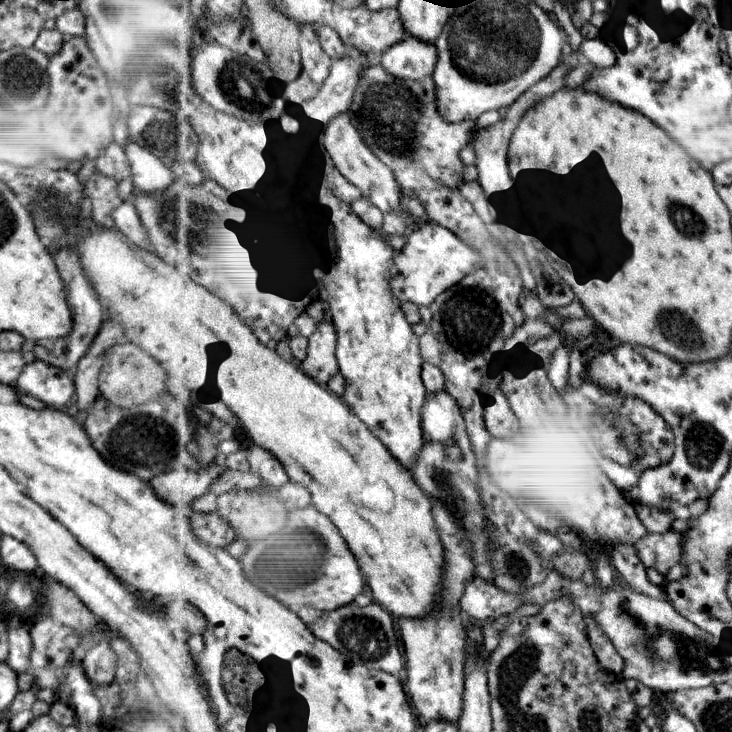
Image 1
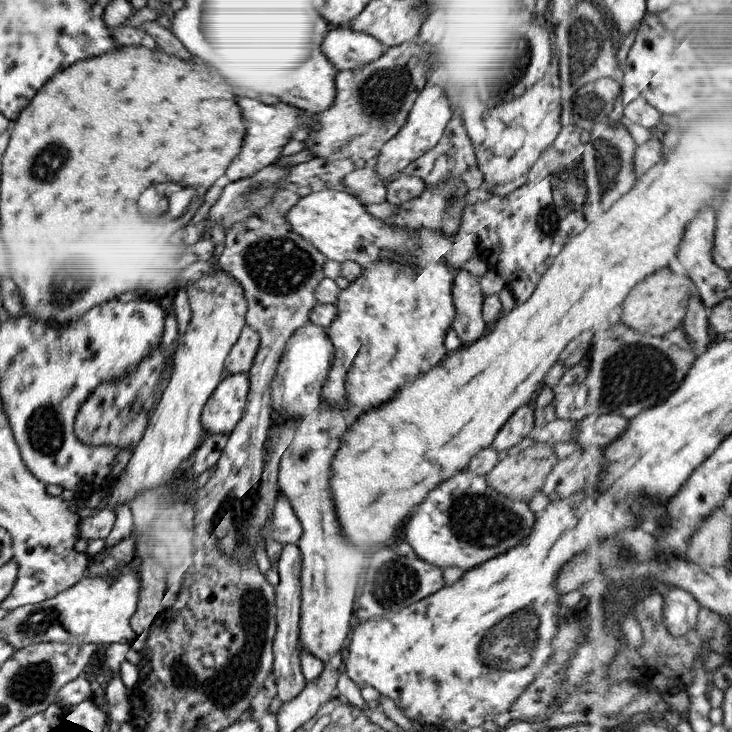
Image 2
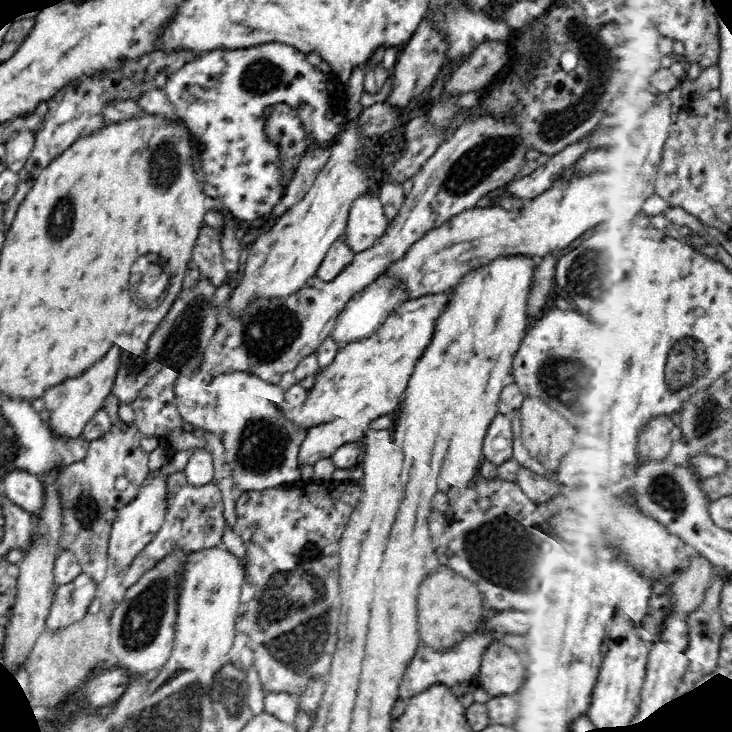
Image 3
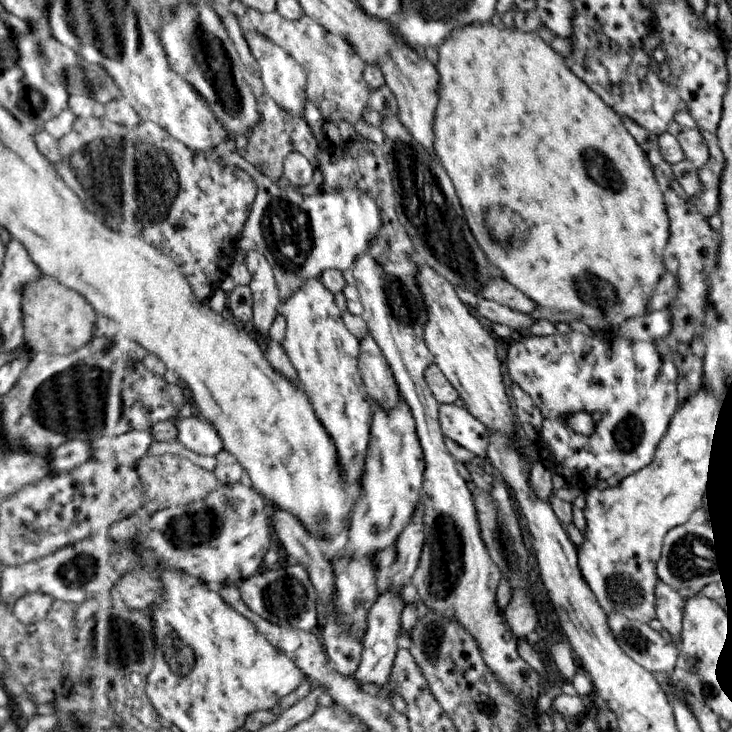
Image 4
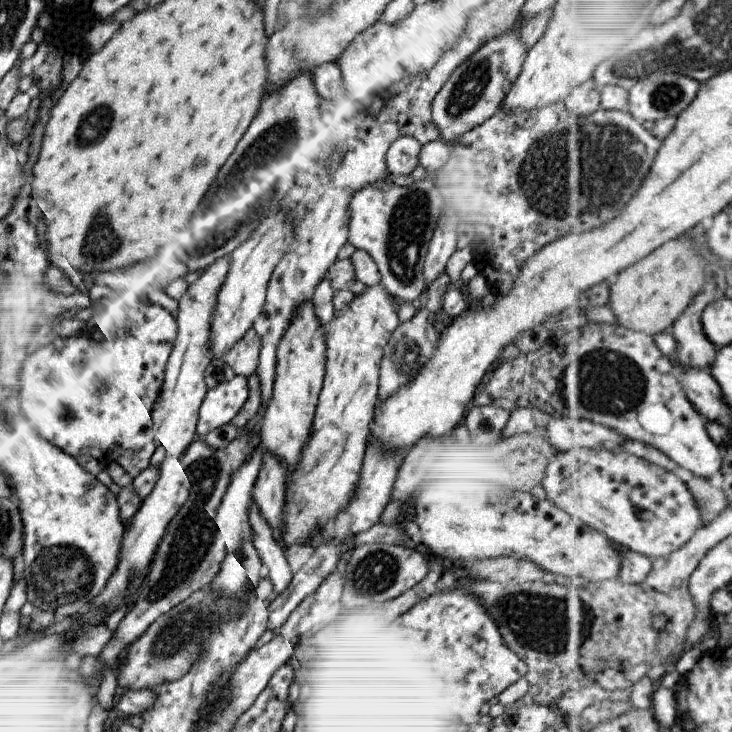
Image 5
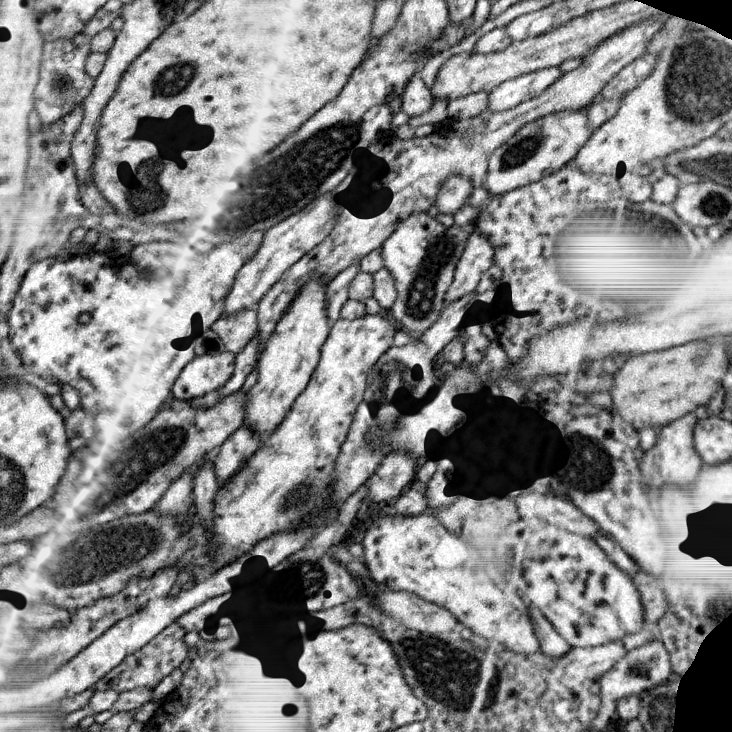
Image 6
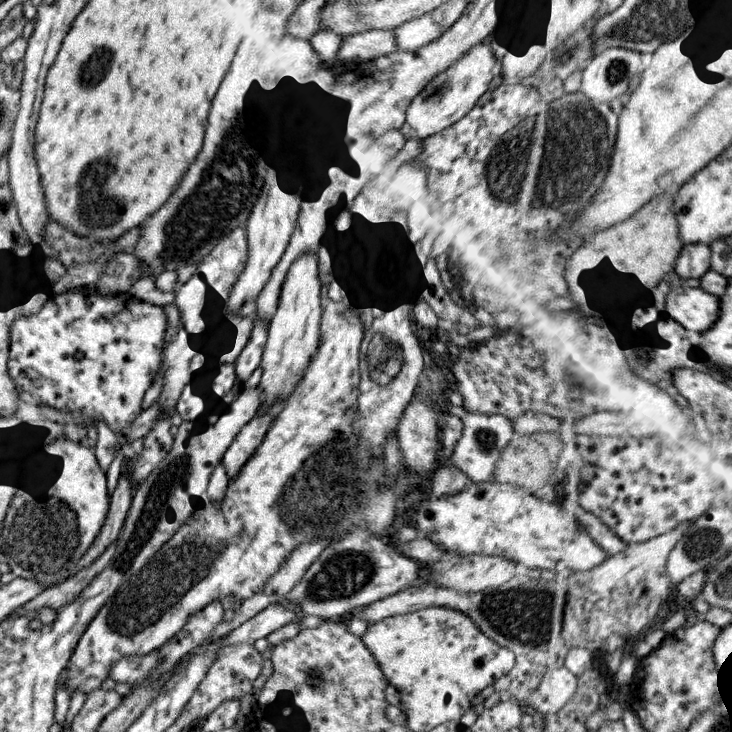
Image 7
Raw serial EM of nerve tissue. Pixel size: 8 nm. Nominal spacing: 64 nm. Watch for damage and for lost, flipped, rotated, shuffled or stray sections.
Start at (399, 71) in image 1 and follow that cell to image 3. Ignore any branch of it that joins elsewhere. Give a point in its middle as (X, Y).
(22, 488)

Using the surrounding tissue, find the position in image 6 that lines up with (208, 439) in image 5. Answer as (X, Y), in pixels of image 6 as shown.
(183, 407)

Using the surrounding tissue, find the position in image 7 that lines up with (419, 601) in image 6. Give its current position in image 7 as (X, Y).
(488, 560)

